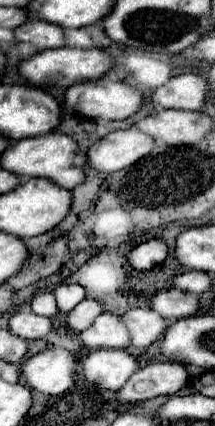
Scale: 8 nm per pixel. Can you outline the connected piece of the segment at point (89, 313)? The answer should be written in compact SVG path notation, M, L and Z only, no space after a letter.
M85 299L69 313L69 327L73 331L83 331L95 321L95 317L99 317L101 311L105 311L105 305L101 305L101 301Z

